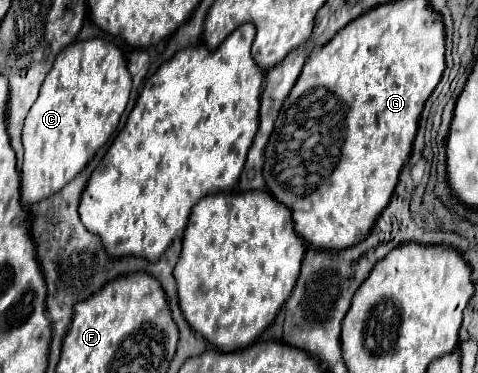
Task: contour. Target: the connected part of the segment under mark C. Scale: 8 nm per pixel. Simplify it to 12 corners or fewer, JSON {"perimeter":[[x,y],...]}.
{"perimeter":[[115,44],[57,56],[23,126],[23,204],[49,198],[117,130]]}

